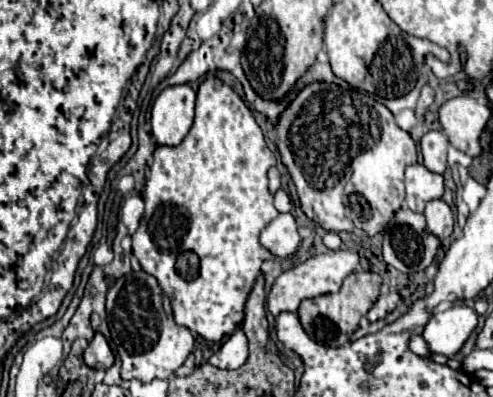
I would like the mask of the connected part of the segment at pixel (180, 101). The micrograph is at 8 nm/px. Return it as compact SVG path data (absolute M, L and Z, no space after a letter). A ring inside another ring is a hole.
M172 86L160 92L152 106L152 138L156 146L178 146L194 122L196 92L188 86Z

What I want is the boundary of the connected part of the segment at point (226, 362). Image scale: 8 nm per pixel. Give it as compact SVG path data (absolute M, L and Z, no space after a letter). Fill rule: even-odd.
M230 334L224 344L220 346L218 352L214 352L210 356L210 364L216 368L226 368L226 370L234 370L240 368L248 358L248 348L244 346L244 334Z

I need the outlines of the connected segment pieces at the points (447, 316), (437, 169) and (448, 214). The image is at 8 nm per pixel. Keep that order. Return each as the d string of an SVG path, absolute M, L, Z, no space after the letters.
M456 304L444 312L432 314L422 336L428 342L430 352L450 358L464 346L476 324L476 312L466 304Z
M426 132L420 140L420 152L424 158L424 166L434 174L444 174L446 170L446 152L448 140L442 132Z
M432 200L426 204L424 210L426 222L428 222L428 230L438 236L438 238L448 238L452 234L454 228L454 216L452 210L448 208L448 204L444 200Z

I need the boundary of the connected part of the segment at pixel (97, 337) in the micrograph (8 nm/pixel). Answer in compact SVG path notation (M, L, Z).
M100 332L94 334L92 342L84 350L84 362L86 362L86 366L90 366L94 370L108 370L114 364L114 354L112 354L106 338Z

